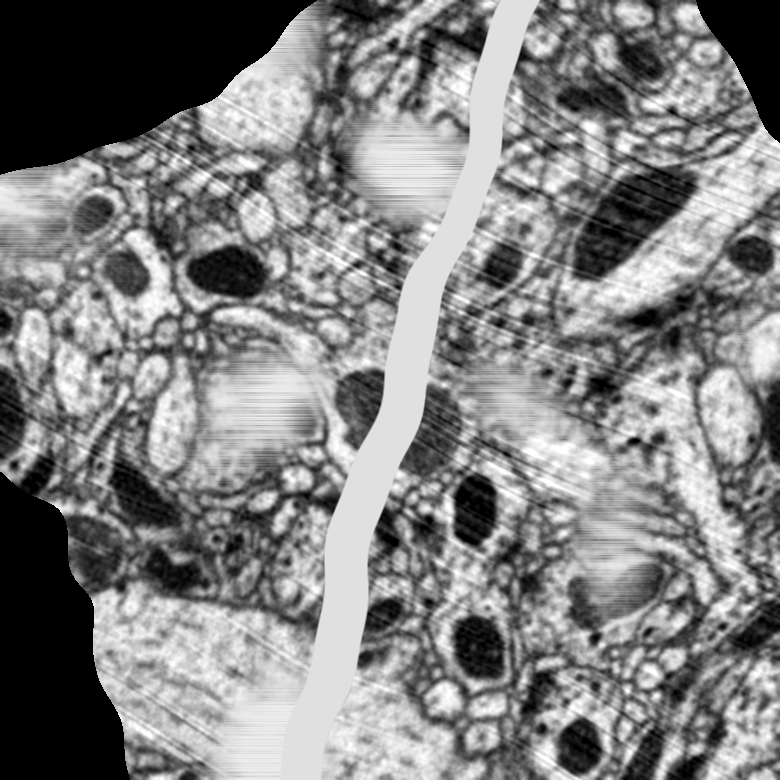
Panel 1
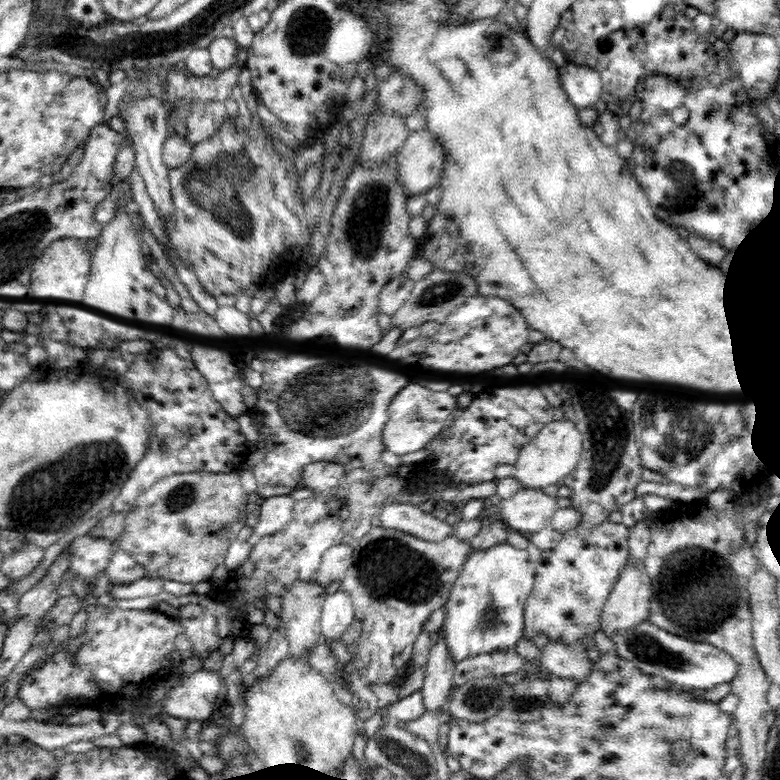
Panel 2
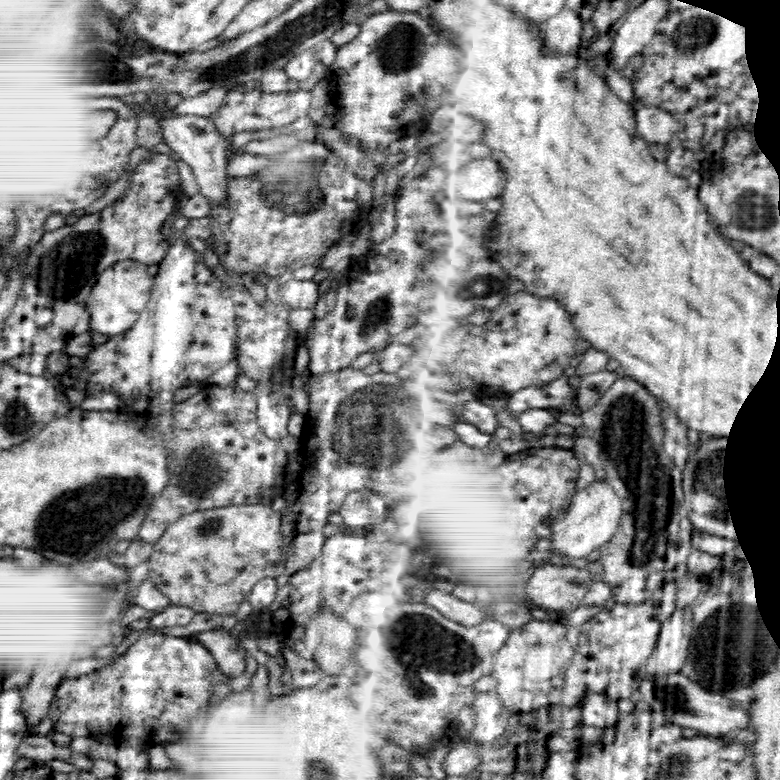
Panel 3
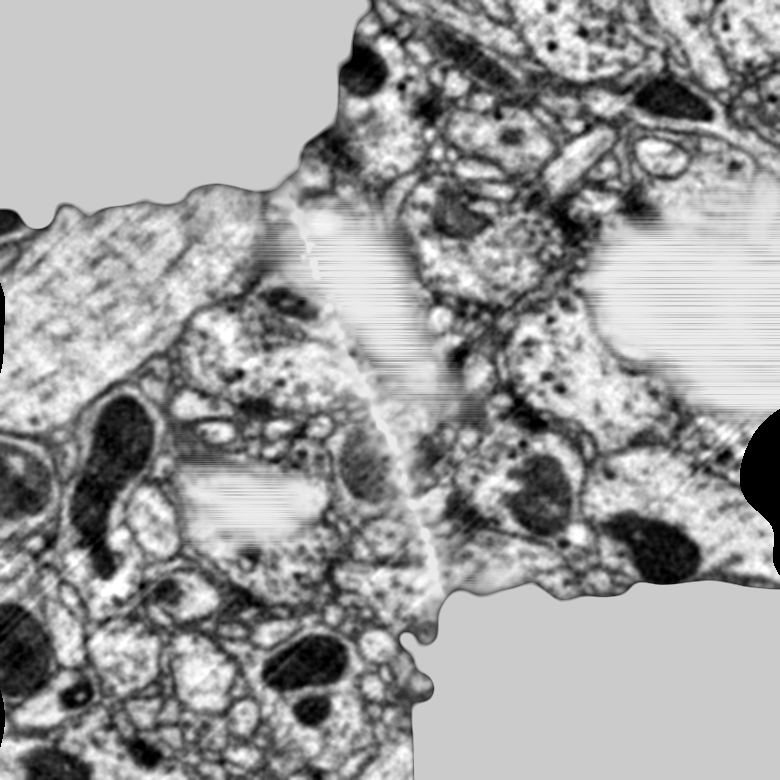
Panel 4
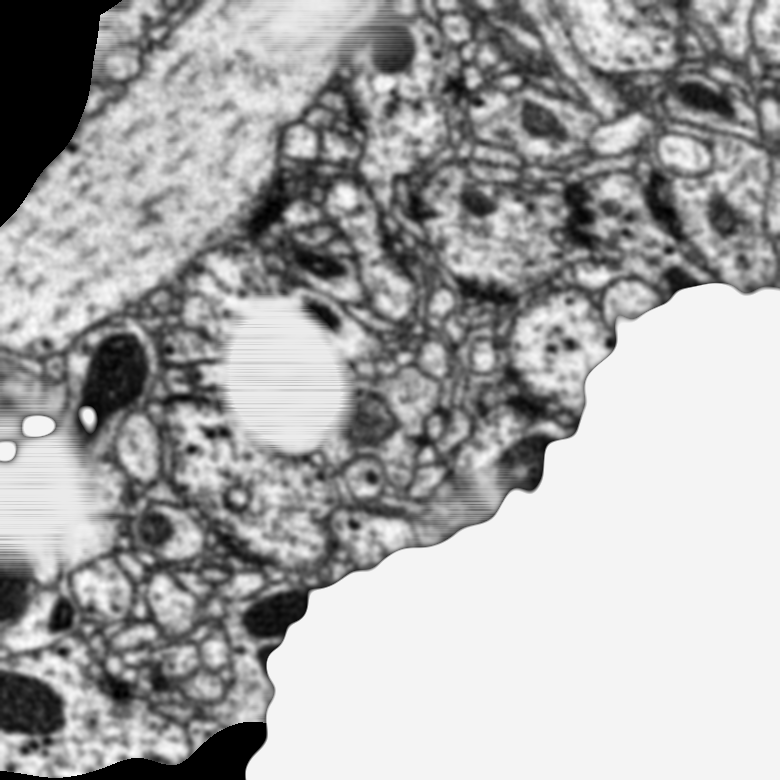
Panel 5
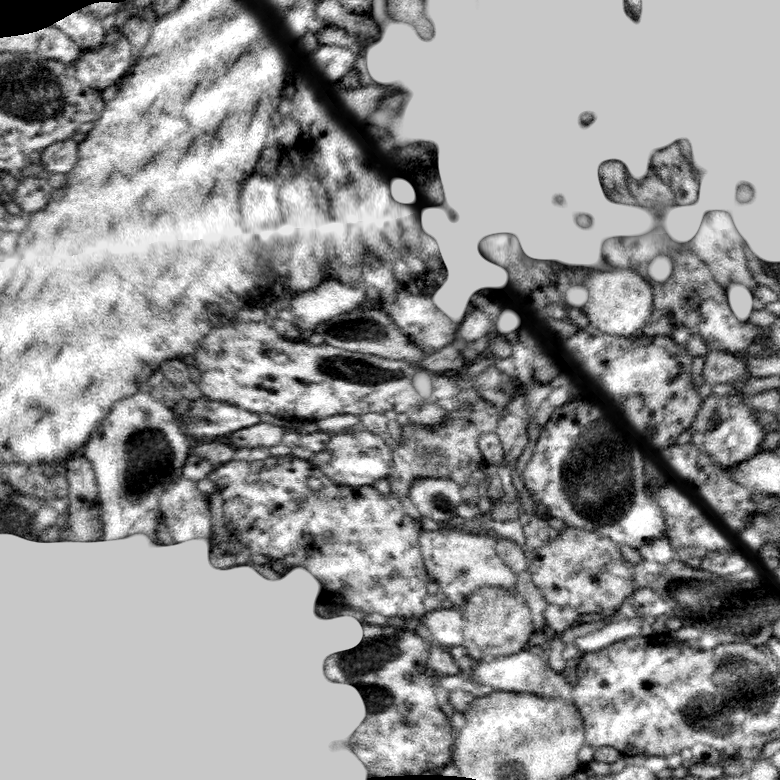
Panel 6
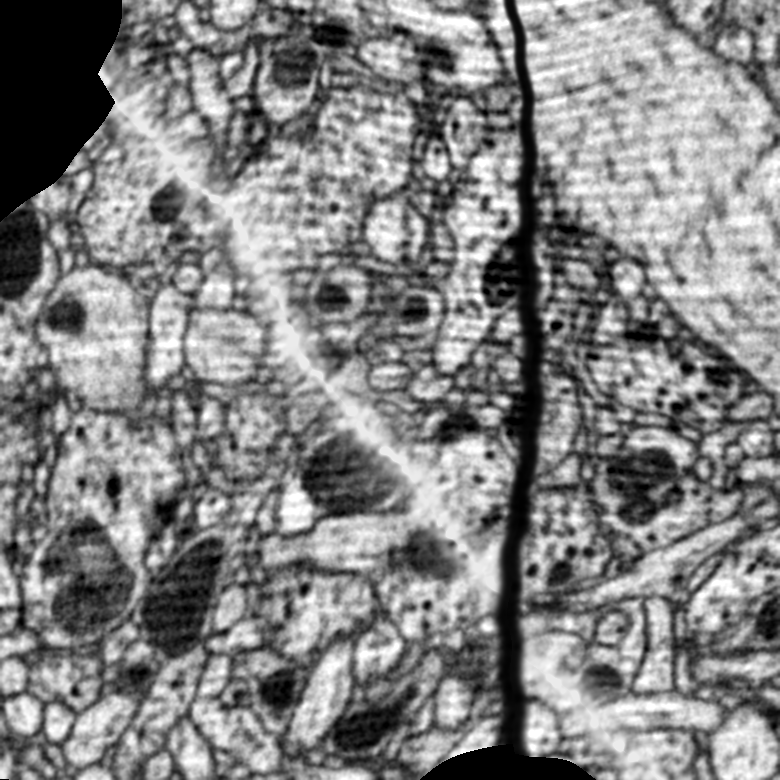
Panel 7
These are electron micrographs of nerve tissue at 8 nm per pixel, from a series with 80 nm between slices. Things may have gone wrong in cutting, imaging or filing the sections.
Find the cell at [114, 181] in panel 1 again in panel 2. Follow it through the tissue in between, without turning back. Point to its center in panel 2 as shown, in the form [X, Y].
[438, 678]

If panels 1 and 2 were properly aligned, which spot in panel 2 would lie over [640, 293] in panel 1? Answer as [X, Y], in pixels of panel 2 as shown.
[88, 400]

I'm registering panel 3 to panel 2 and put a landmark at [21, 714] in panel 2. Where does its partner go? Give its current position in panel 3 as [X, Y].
[57, 737]

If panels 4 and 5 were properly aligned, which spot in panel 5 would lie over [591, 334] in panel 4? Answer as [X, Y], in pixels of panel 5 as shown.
[599, 325]

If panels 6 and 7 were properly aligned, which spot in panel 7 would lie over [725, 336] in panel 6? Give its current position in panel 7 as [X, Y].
[468, 664]

